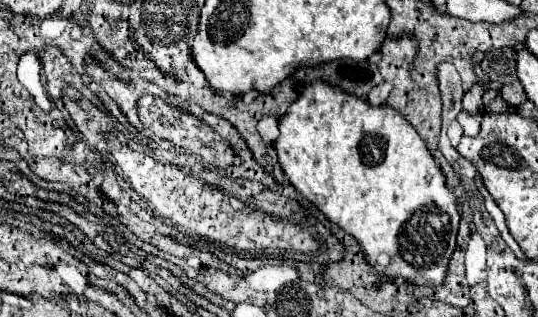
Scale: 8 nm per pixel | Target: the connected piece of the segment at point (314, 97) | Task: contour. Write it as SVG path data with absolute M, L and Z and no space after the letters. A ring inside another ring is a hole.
M314 81L312 85L308 85L302 95L288 107L286 115L282 115L280 119L280 137L274 143L274 149L278 153L278 161L280 167L284 171L284 175L288 177L290 185L308 201L312 203L316 209L320 209L328 221L336 223L344 233L348 233L350 237L356 239L356 243L360 245L366 263L380 275L384 275L386 279L394 281L394 279L404 279L410 285L428 285L428 287L440 287L446 281L446 271L448 271L448 261L456 249L456 233L458 233L458 221L460 221L460 213L456 207L456 197L454 193L446 187L446 177L440 171L440 167L434 163L432 155L428 153L424 141L420 139L420 135L414 131L414 127L402 119L398 113L394 113L388 107L370 107L366 103L366 99L342 93L336 87L330 87L322 81Z

